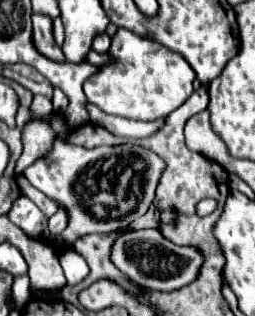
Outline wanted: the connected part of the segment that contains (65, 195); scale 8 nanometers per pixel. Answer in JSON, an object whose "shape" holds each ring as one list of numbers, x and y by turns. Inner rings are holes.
{"shape":[[56,141,52,153,24,169,24,175,36,189,54,199,58,207,66,209,68,225,58,237,52,237,52,241,70,247,76,239,90,233,108,235,128,229,132,221,150,209,164,169,162,157,134,143,86,149]]}

